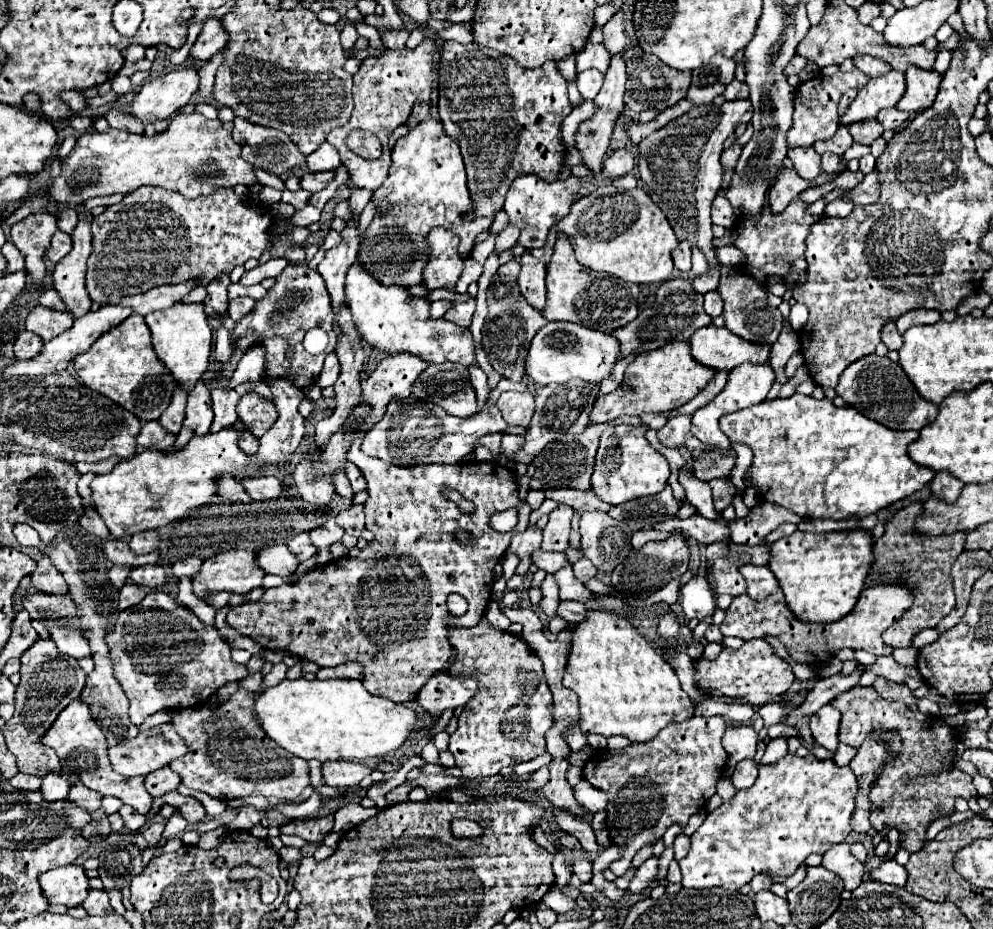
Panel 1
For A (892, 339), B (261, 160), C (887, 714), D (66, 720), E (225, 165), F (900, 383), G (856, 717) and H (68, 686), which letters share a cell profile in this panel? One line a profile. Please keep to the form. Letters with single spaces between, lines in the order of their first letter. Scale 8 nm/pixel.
A
B
C G
D
E
F
H

